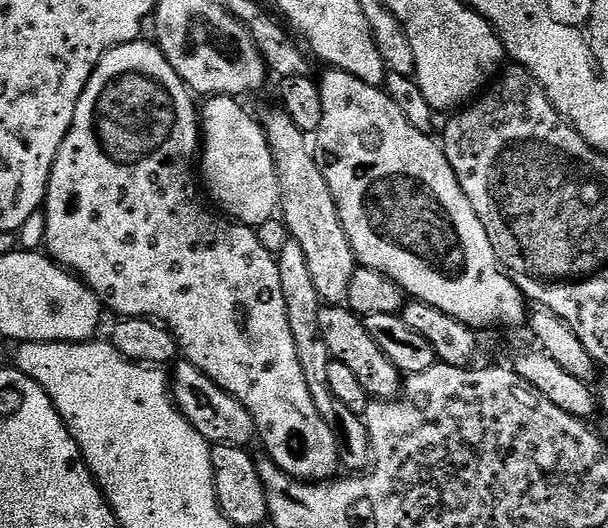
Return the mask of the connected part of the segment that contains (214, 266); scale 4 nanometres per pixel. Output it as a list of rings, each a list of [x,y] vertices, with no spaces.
[[[152,41],[144,42],[123,43],[107,51],[96,64],[94,73],[78,101],[78,109],[74,109],[74,121],[56,154],[48,182],[48,196],[44,199],[42,208],[43,215],[45,214],[44,243],[48,246],[45,247],[47,254],[64,270],[79,275],[80,280],[99,297],[101,304],[107,310],[109,307],[116,317],[144,317],[163,323],[176,338],[179,354],[187,362],[206,373],[206,377],[210,377],[210,381],[214,381],[222,390],[229,391],[234,398],[242,401],[246,413],[250,413],[254,421],[259,442],[264,442],[267,455],[290,478],[298,479],[302,483],[323,483],[331,480],[339,472],[336,470],[341,470],[342,467],[340,446],[338,441],[334,441],[334,433],[330,433],[330,425],[326,425],[322,413],[318,413],[314,397],[310,397],[306,389],[306,377],[302,377],[302,365],[298,365],[298,349],[294,349],[290,321],[286,321],[286,301],[282,301],[282,281],[278,281],[276,256],[262,249],[262,241],[258,241],[253,228],[245,227],[243,223],[237,223],[217,213],[206,202],[197,176],[196,179],[192,176],[192,166],[195,163],[197,166],[198,152],[202,147],[202,119],[198,114],[198,103],[195,103],[197,100],[182,81],[182,77],[174,73],[170,61],[161,53],[159,46]]]

